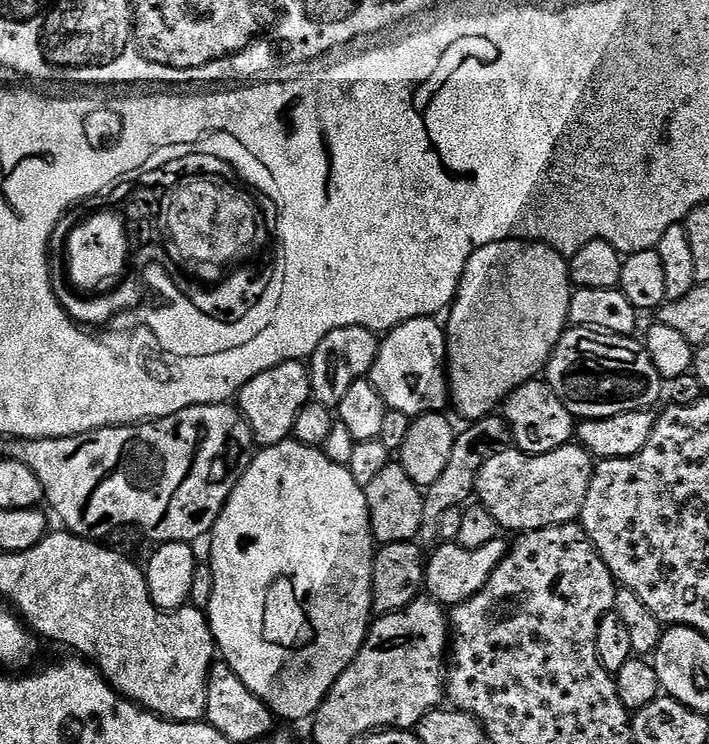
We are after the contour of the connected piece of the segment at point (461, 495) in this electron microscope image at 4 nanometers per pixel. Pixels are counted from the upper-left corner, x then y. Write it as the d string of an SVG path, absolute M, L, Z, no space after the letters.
M503 415L483 416L481 420L471 421L467 427L465 432L455 433L450 450L450 462L446 462L442 474L438 474L436 481L427 485L423 493L425 521L439 521L440 515L446 510L467 505L473 499L476 479L482 466L486 466L486 462L495 452L507 452L513 447L512 431Z

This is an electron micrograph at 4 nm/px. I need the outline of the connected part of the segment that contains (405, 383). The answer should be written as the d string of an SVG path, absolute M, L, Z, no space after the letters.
M423 316L393 328L381 339L370 379L389 408L402 410L402 414L413 418L428 412L443 413L450 404L445 325L439 319Z

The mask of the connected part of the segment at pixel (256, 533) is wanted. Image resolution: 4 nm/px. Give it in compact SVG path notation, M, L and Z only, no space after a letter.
M291 438L283 440L280 444L275 444L269 448L261 447L259 451L253 455L252 461L248 469L242 474L242 478L238 482L238 486L234 486L234 490L230 494L230 498L224 503L222 514L217 518L215 526L210 533L210 541L212 540L212 557L210 563L212 565L212 573L214 574L214 594L210 594L210 606L206 610L208 625L212 631L212 636L216 640L216 647L219 655L222 657L223 663L230 666L230 670L234 670L234 674L238 674L238 678L242 678L242 682L251 692L277 717L280 716L284 720L304 720L315 717L316 711L322 706L322 702L328 697L329 690L334 686L334 682L338 682L338 678L346 670L346 666L350 666L350 662L360 653L360 647L364 644L364 639L368 636L369 627L374 619L374 609L372 606L372 575L374 574L374 558L376 557L377 545L374 543L372 535L372 519L370 518L370 510L368 509L368 494L365 485L354 482L354 474L350 474L348 467L338 465L327 457L324 451L319 448L311 448L305 444L299 444L297 440Z

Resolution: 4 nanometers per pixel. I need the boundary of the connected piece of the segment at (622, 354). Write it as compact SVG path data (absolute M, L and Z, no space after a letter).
M575 326L565 331L552 351L546 365L546 382L577 421L614 418L614 414L627 412L647 412L655 409L666 388L666 382L658 374L658 366L654 366L647 348L639 339Z

